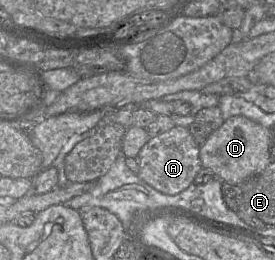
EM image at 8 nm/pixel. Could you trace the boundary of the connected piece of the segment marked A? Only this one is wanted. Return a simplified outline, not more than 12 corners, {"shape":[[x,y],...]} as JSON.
{"shape":[[174,126],[138,153],[157,191],[187,189],[203,168],[189,129]]}

